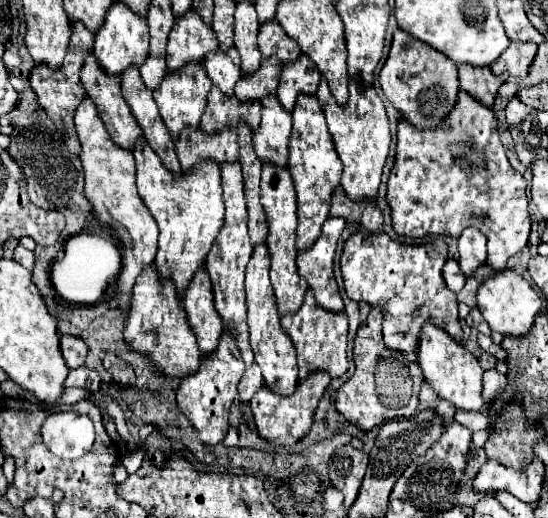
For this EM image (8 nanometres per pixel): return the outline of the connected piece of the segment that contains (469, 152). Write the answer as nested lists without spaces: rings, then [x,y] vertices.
[[[460,92],[454,110],[448,114],[446,124],[438,130],[418,130],[410,122],[398,122],[396,162],[388,180],[388,206],[392,210],[392,226],[398,236],[408,238],[436,238],[450,236],[460,238],[460,232],[468,226],[476,226],[488,238],[488,266],[492,270],[504,270],[510,256],[522,252],[528,246],[530,214],[526,180],[510,166],[506,150],[496,130],[494,112],[470,94]]]

